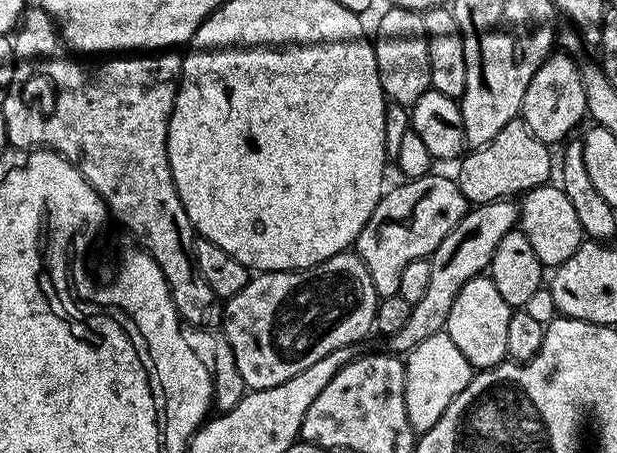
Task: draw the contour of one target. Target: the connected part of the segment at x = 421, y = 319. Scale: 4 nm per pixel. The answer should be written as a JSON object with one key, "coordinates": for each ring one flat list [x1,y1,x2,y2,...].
{"coordinates":[[512,198,470,206,459,225,455,225,455,229,451,229,451,233,447,233,447,237,443,237,441,244,433,250,429,259,431,282,423,297,419,297,419,301,413,304,411,318,403,325,403,329,388,336,388,350,393,353,408,353,415,349,415,345,427,341,427,337,442,334,459,289,463,289,463,285,467,285,467,281,475,276,488,272,491,257,495,257,495,249,499,249,499,241,503,241,503,237,507,237,507,233,514,230,518,223,519,207]]}

